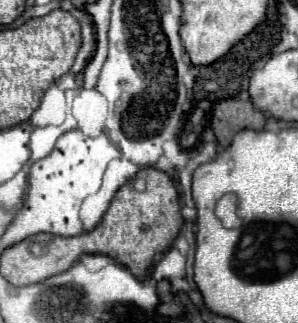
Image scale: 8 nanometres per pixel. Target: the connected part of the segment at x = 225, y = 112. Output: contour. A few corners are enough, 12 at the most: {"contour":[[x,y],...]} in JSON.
{"contour":[[250,100],[214,106],[212,128],[222,148],[244,128],[262,130],[266,116]]}

